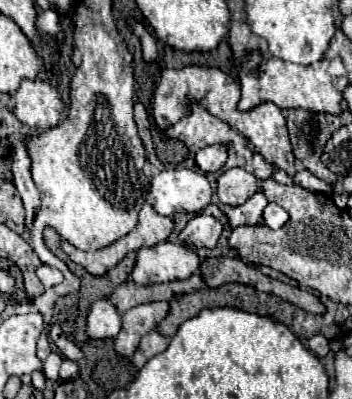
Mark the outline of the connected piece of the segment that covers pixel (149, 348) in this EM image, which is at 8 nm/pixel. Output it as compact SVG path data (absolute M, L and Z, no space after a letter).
M152 330L150 334L146 334L138 346L138 350L134 352L134 366L142 368L150 358L154 358L156 354L164 352L168 348L168 338L162 336L160 332Z

